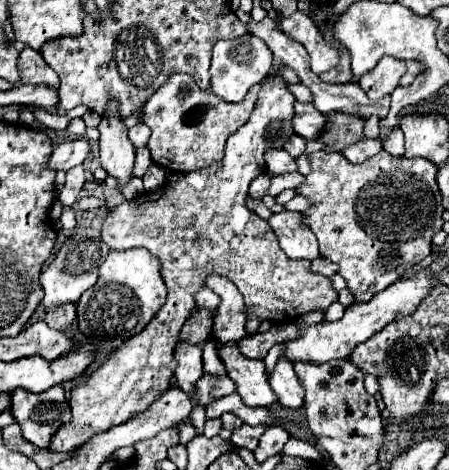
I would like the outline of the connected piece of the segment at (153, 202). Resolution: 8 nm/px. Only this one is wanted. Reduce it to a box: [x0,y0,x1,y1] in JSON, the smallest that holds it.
[50,75,338,451]

